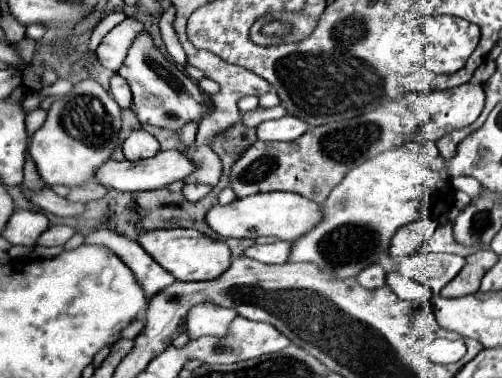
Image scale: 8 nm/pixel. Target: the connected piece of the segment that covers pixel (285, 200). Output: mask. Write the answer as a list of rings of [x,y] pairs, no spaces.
[[[266,192],[266,194],[238,198],[226,206],[216,204],[206,214],[206,224],[222,238],[256,240],[258,236],[278,236],[280,240],[292,242],[300,238],[300,234],[304,234],[304,230],[312,228],[316,222],[320,222],[320,206],[292,192]]]

